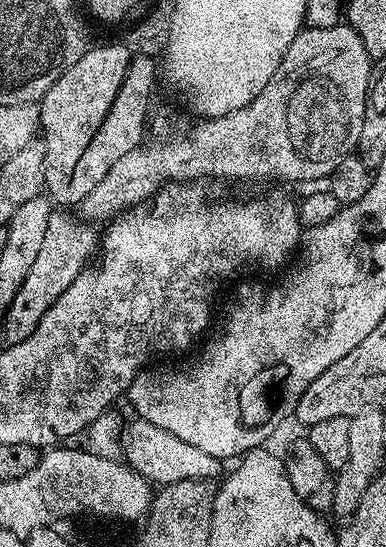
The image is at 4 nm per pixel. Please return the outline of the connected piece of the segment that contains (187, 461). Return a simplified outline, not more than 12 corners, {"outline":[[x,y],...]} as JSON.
{"outline":[[139,418],[122,456],[156,486],[215,481],[222,461]]}

